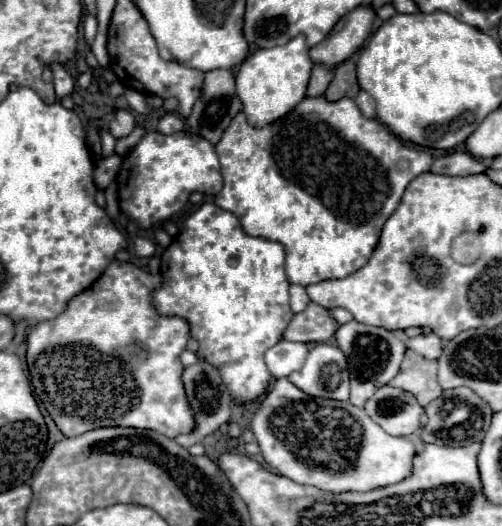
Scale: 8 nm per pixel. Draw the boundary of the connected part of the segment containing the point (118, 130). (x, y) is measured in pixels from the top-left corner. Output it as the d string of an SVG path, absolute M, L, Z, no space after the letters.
M116 111L116 115L114 115L108 131L110 131L116 139L122 139L122 137L126 137L126 135L132 133L134 125L136 125L136 123L134 123L134 115L132 115L130 111Z

